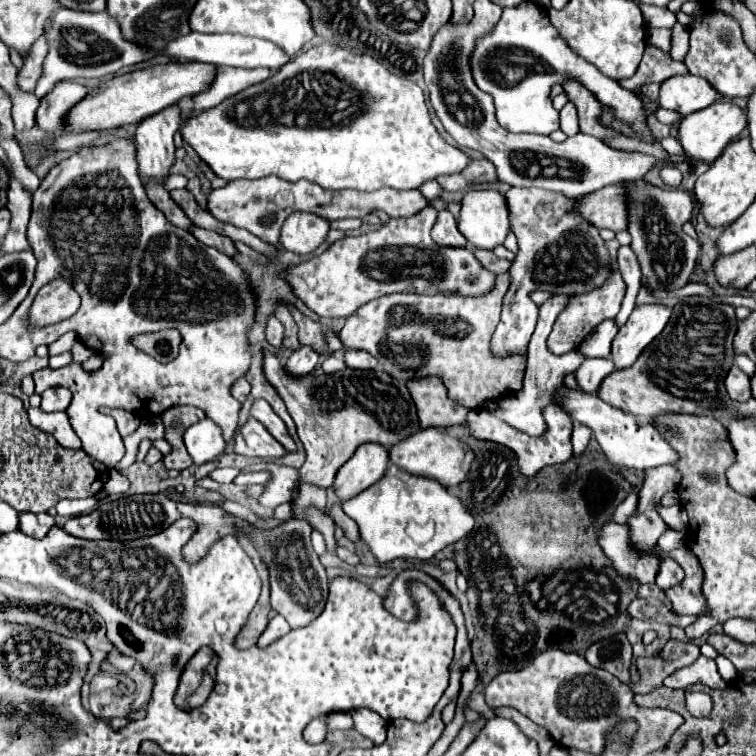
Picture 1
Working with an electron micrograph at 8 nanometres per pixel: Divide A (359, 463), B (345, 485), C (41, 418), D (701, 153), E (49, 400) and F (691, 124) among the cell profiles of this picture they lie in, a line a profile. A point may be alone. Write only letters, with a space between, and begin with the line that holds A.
A B
C
D F
E

